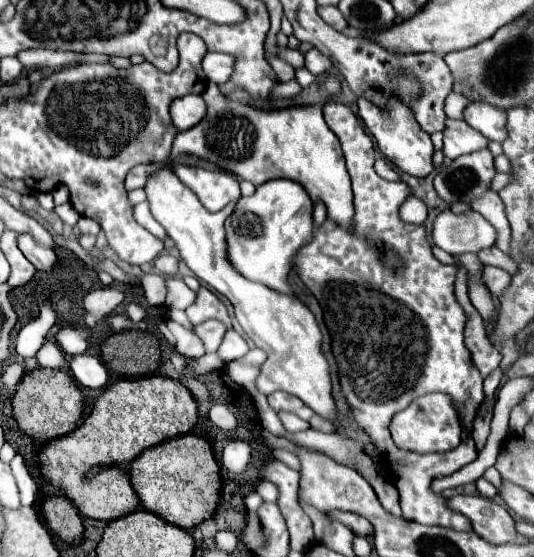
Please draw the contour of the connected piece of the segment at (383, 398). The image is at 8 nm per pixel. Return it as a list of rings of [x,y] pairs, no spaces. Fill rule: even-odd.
[[[327,101],[325,123],[339,137],[351,175],[355,205],[353,227],[345,231],[345,227],[337,227],[335,221],[325,219],[321,227],[315,227],[311,243],[295,253],[293,269],[323,309],[325,325],[331,333],[331,351],[337,361],[341,393],[349,403],[351,415],[369,435],[379,455],[385,453],[387,459],[381,459],[389,465],[399,465],[391,481],[399,491],[403,517],[421,525],[469,531],[471,523],[463,515],[441,507],[443,497],[431,491],[433,479],[451,475],[477,457],[471,453],[471,431],[477,407],[483,403],[483,377],[463,343],[467,313],[455,297],[457,267],[443,265],[433,257],[423,225],[401,221],[399,207],[411,195],[411,189],[407,183],[391,183],[375,173],[373,141],[349,105]],[[377,247],[395,251],[401,265],[387,269]],[[431,391],[451,395],[453,403],[461,407],[461,447],[447,453],[425,455],[401,451],[389,435],[389,421],[415,397]]]

